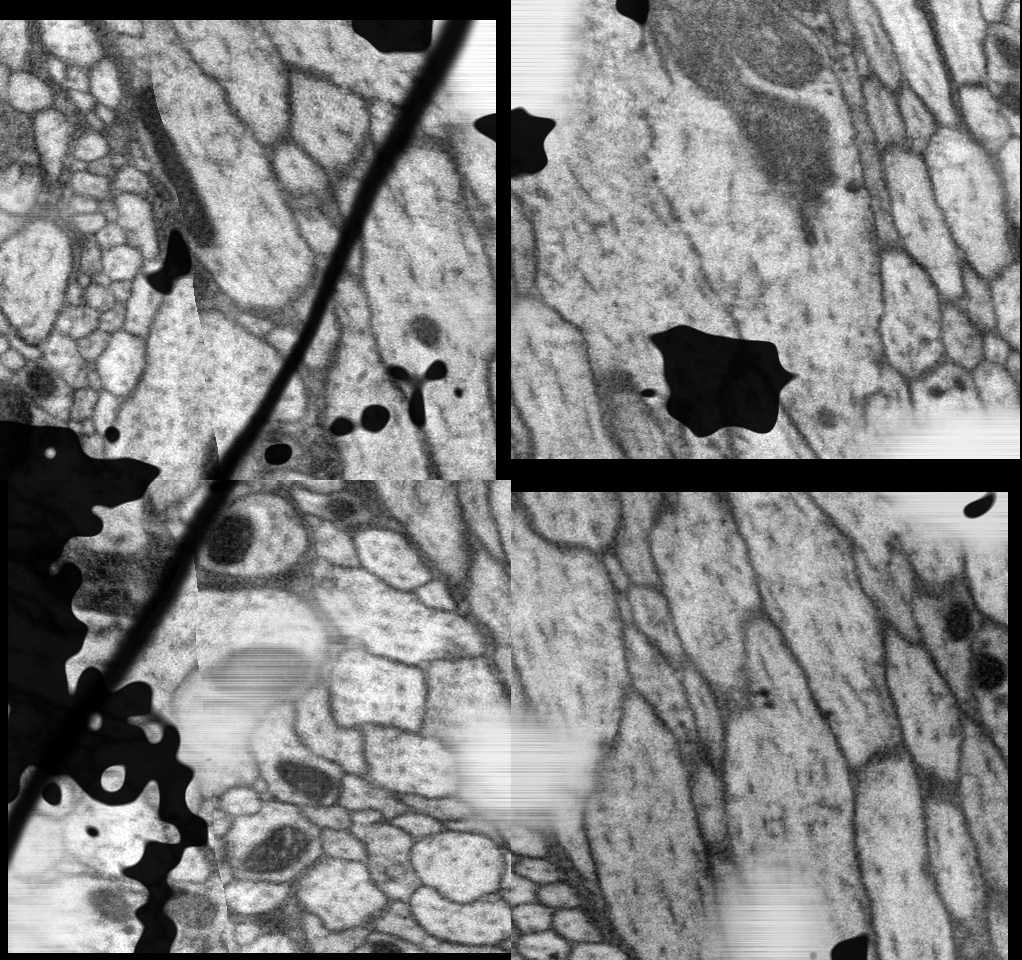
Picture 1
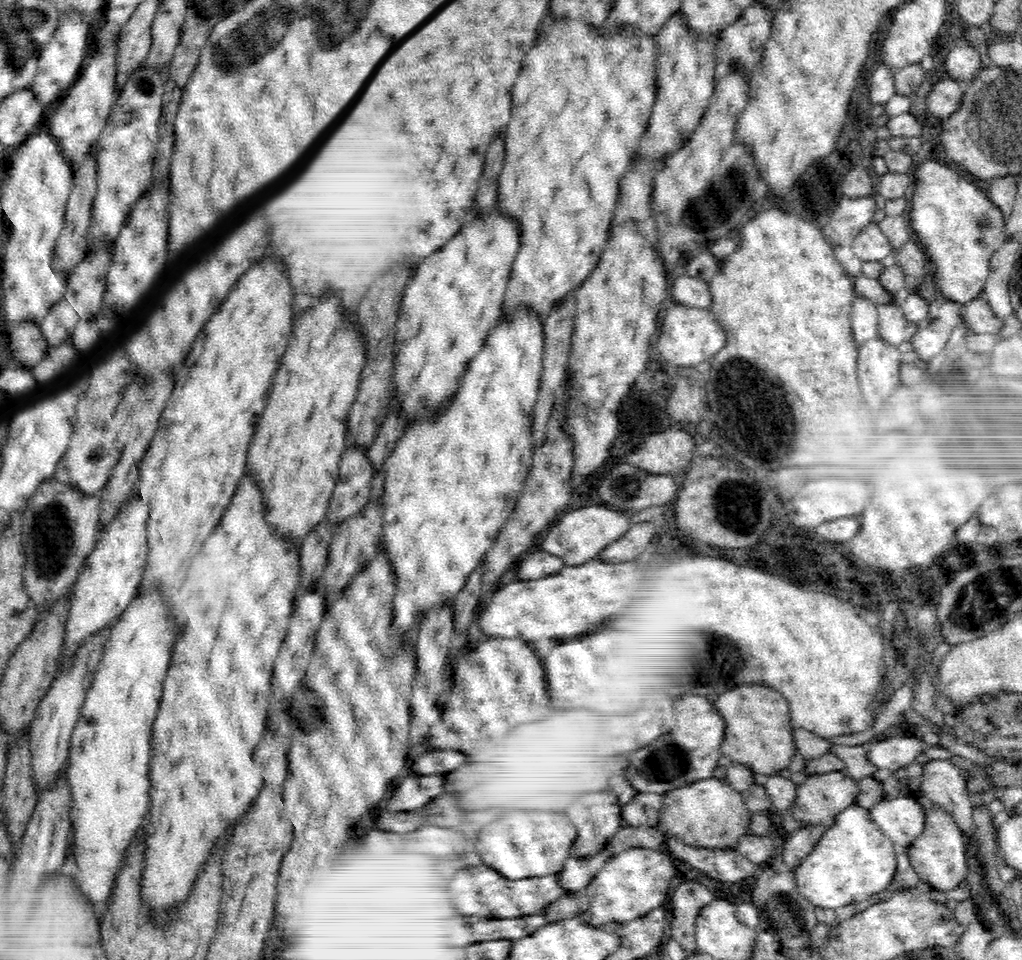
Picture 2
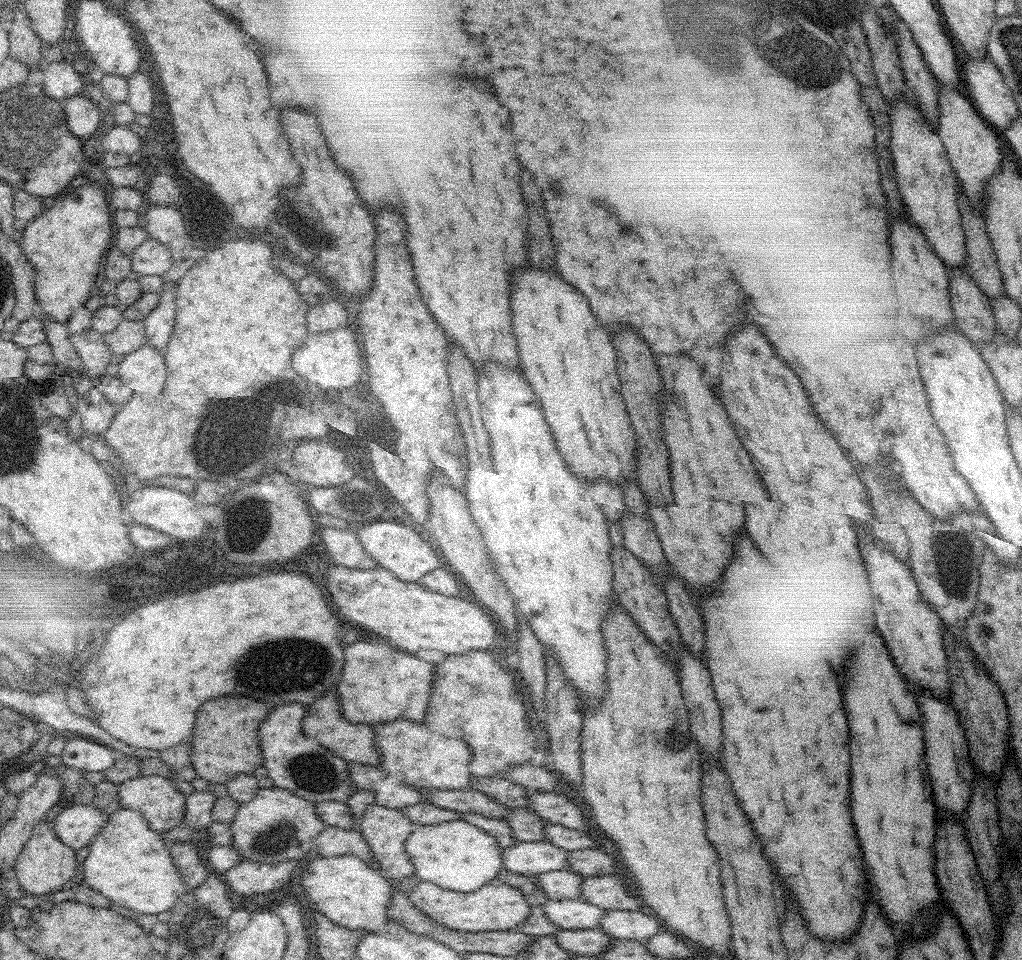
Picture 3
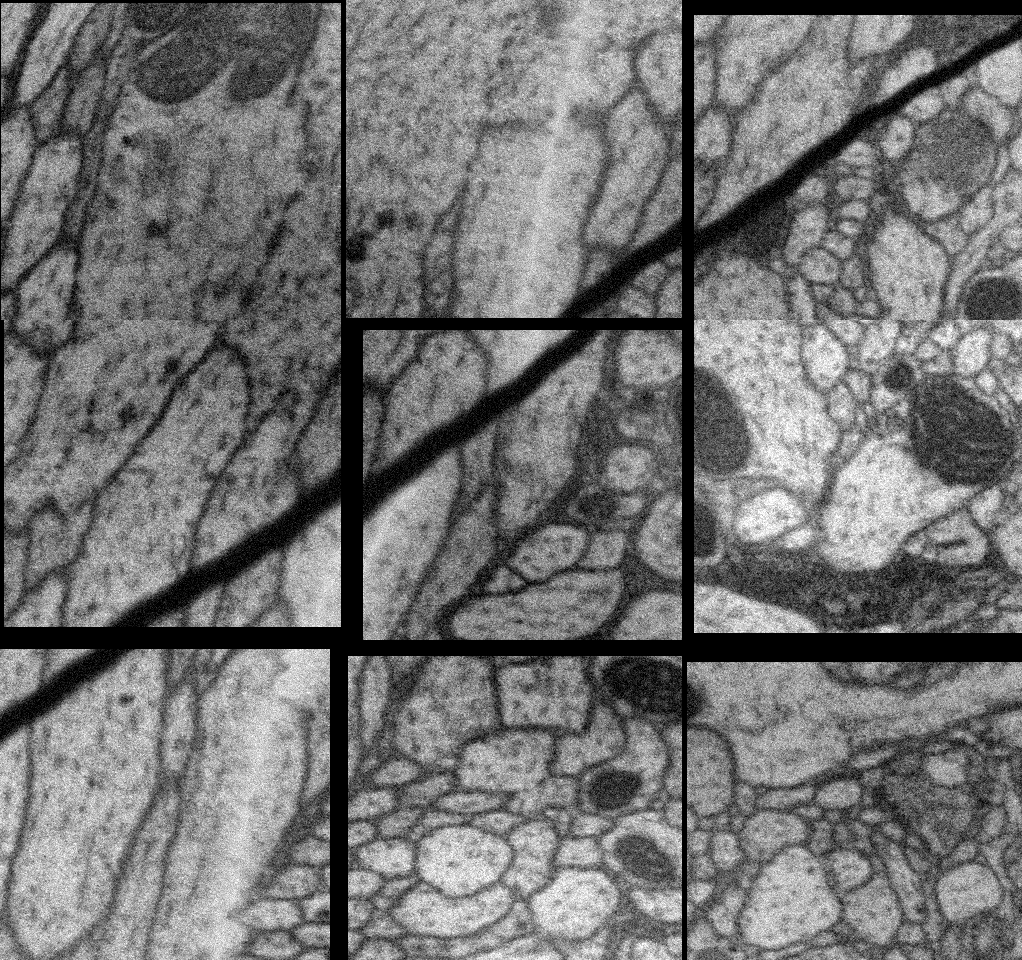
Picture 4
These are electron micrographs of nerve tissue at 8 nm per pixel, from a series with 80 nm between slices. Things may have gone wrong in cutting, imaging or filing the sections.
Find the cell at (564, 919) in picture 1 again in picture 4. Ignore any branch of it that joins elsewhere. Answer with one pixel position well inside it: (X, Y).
(296, 881)

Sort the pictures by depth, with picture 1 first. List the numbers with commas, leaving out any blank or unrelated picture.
1, 4, 3, 2

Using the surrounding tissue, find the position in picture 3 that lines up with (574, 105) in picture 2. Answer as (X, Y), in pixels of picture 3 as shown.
(450, 129)

